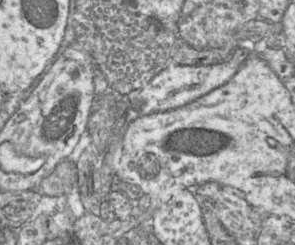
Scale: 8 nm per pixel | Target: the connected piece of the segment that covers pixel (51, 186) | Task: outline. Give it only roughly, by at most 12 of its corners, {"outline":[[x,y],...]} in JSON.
{"outline":[[65,159],[37,190],[66,197],[77,188],[76,165]]}

